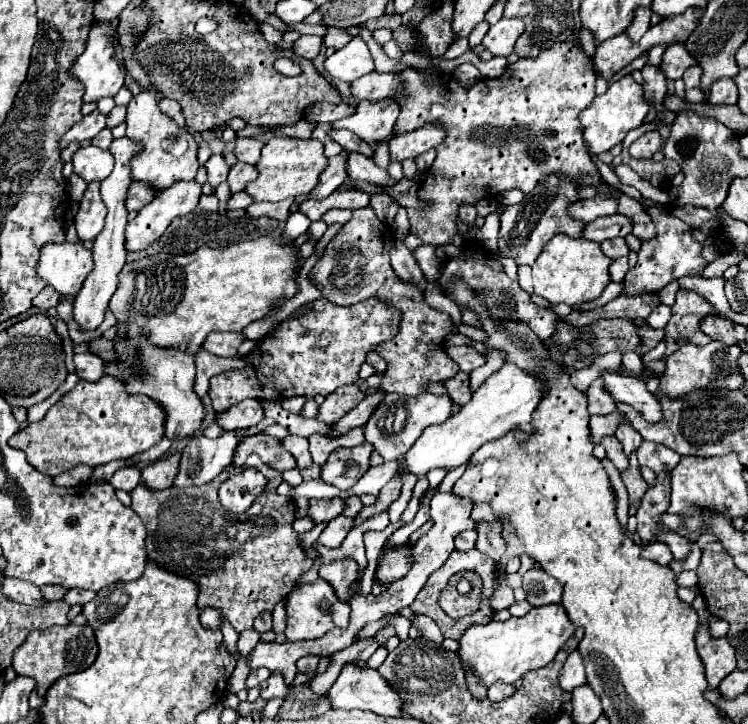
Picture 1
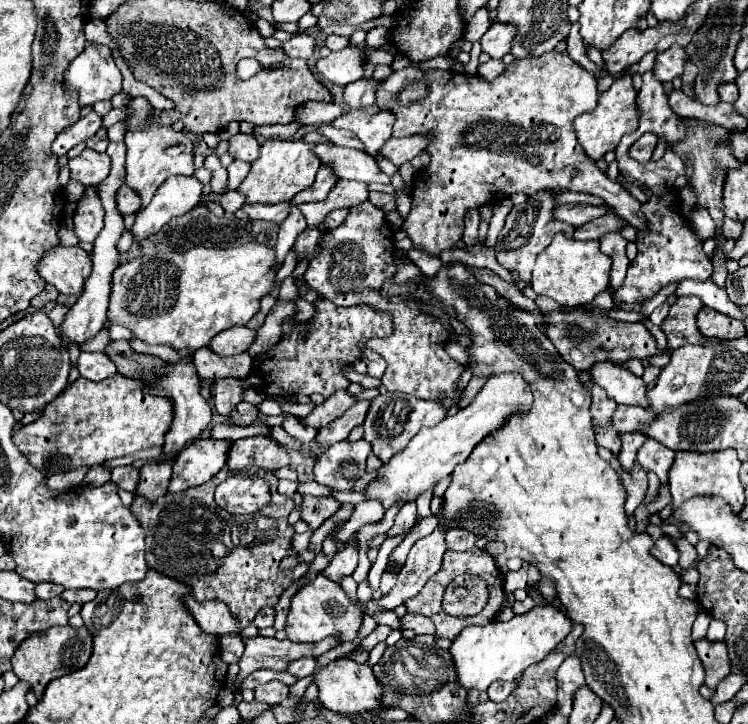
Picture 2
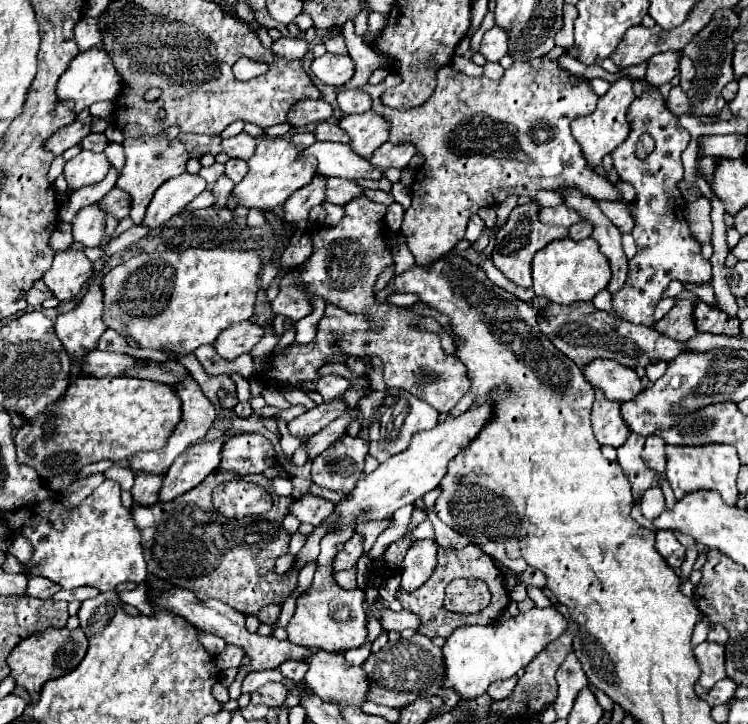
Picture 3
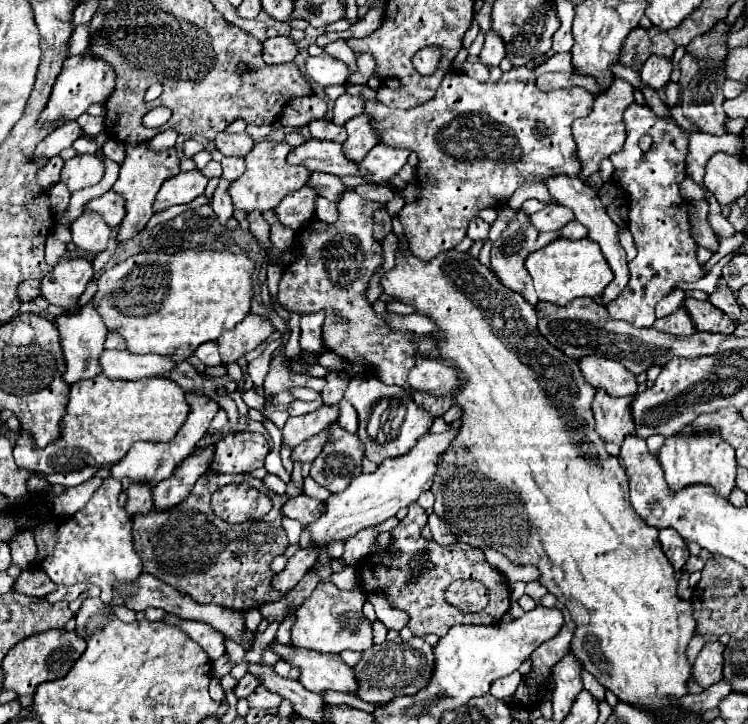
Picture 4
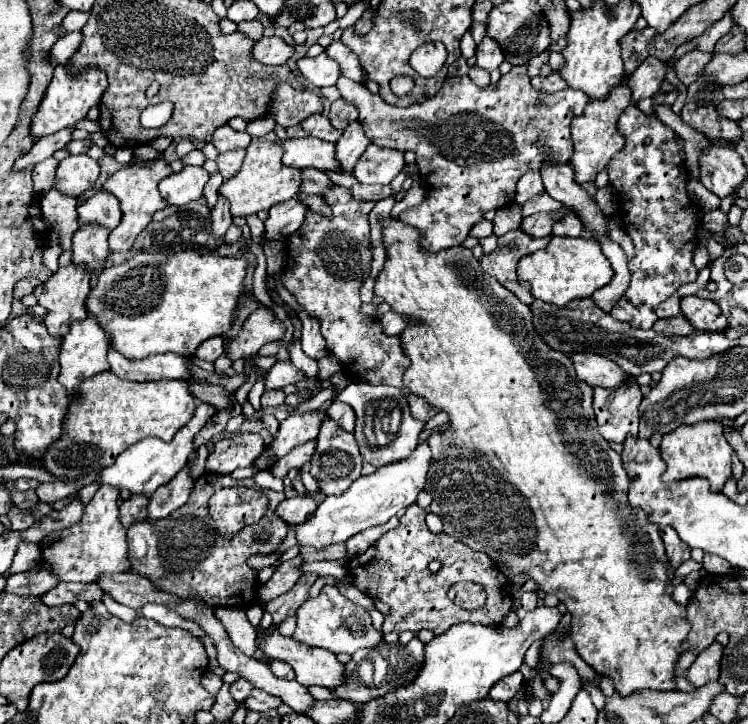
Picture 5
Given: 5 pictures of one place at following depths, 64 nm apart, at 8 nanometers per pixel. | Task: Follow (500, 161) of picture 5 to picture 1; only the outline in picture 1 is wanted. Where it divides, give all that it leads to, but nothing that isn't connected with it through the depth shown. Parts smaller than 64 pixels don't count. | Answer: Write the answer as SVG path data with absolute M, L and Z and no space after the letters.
M570 42L554 44L552 48L540 52L536 58L520 58L514 64L508 64L504 74L494 80L478 80L470 88L464 88L456 82L452 74L424 74L416 68L406 68L398 72L398 78L404 80L404 90L400 96L390 96L400 106L400 116L394 126L394 134L408 134L416 128L436 124L442 126L446 138L434 148L436 160L430 166L418 188L418 200L426 202L426 208L408 209L410 232L416 234L422 244L430 246L448 246L450 240L458 234L458 208L462 204L478 204L480 200L498 200L504 190L522 190L532 192L538 182L544 182L548 176L558 174L568 180L574 180L578 186L596 186L598 194L618 198L618 212L624 216L632 216L632 234L648 240L656 236L654 224L650 216L642 210L642 204L624 192L618 192L614 186L602 182L602 176L586 150L582 140L578 114L588 108L596 96L594 84L596 74L592 68L592 60Z

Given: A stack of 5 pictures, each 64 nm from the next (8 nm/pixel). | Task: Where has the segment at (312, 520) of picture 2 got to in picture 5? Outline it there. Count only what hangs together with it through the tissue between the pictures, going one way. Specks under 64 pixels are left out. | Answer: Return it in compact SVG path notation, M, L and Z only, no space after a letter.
M302 494L302 496L282 500L276 508L276 516L280 516L286 524L294 526L308 520L314 514L314 510L316 510L316 502L310 496Z

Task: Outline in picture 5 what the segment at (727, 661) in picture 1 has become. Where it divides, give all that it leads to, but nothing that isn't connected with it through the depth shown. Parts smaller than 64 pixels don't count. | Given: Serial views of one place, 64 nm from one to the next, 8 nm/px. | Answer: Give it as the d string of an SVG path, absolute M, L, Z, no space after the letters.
M718 642L710 644L704 652L700 652L694 660L694 664L686 670L686 678L694 686L704 686L706 682L718 680L720 672L720 658L722 658L722 646Z

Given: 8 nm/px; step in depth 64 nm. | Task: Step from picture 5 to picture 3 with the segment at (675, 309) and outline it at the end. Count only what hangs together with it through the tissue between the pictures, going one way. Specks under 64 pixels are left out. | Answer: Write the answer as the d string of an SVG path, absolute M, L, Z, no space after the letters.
M664 298L664 300L660 300L658 306L656 306L656 312L654 312L654 318L656 320L664 318L674 308L674 304L676 304L676 298Z

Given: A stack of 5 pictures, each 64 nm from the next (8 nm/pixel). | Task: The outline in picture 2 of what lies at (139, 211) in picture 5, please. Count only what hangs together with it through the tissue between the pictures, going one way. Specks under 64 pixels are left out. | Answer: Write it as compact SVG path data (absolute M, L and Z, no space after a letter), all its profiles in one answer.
M132 98L128 104L128 132L126 132L126 178L124 184L128 188L132 188L140 200L142 206L148 206L148 202L152 200L156 188L172 174L194 174L194 166L192 166L192 142L184 132L174 132L170 126L160 126L154 124L150 120L150 112L152 106L146 98Z

